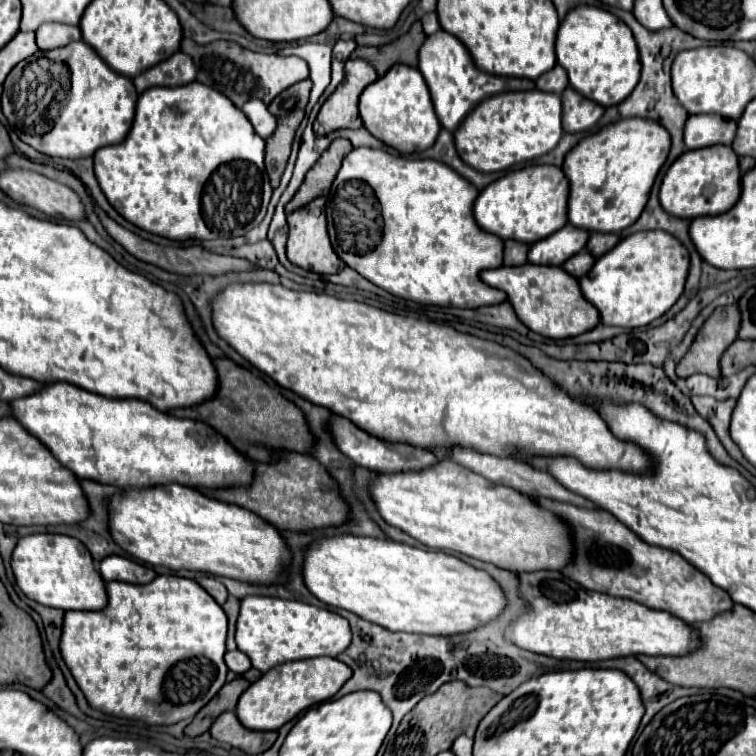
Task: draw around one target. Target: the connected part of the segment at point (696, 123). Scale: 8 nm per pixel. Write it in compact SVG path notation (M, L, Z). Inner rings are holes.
M689 116L685 124L685 146L705 148L713 144L731 144L737 132L737 122L719 116Z

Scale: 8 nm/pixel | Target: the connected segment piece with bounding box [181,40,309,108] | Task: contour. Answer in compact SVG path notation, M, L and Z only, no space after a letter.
M183 40L181 52L193 58L197 68L195 80L225 94L237 108L241 108L243 102L253 98L263 100L265 104L271 104L271 100L277 94L281 94L285 88L309 78L309 66L297 56L257 54L251 50L243 50L239 44L227 42L227 40L217 40L217 42L211 42L209 46L197 46L193 40Z

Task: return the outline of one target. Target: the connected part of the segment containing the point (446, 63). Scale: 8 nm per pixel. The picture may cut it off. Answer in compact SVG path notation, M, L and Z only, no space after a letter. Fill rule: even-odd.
M439 30L439 32L427 36L427 40L423 42L423 46L419 50L417 70L423 74L423 78L429 86L431 100L433 100L441 126L447 128L449 132L453 132L461 124L461 118L465 118L465 114L469 114L469 110L473 110L473 106L477 102L481 102L481 98L487 98L489 94L501 94L505 90L521 90L521 82L523 82L523 90L535 88L533 80L501 78L501 76L485 74L485 72L477 70L469 50L453 34L449 34L445 30Z

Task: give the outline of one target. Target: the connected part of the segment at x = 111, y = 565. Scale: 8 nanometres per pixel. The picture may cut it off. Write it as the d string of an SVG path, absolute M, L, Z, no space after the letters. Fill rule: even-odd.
M107 556L99 564L99 570L105 582L121 580L129 584L149 584L157 576L157 572L151 566L139 564L125 556Z

